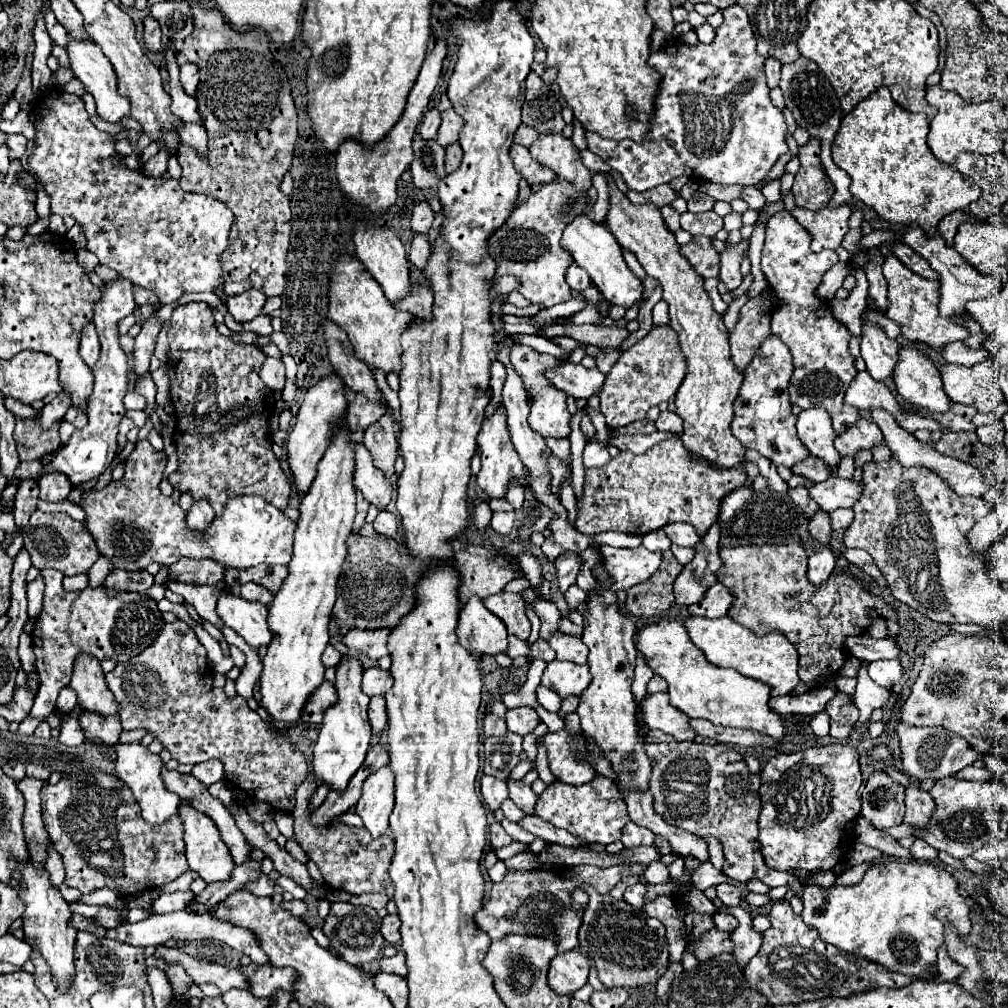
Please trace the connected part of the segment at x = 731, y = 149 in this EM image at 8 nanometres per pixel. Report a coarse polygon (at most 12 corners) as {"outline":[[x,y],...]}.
{"outline":[[747,12],[663,74],[641,144],[585,134],[645,192],[755,186],[787,154]]}

